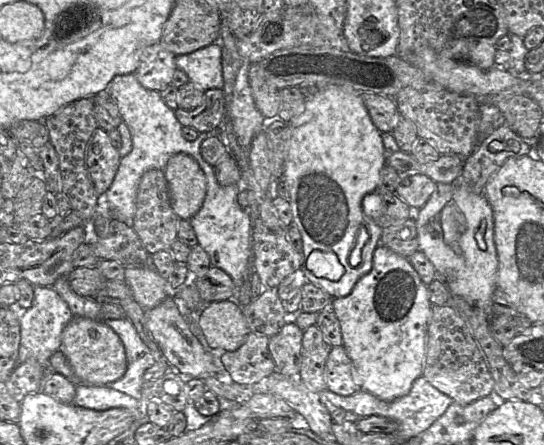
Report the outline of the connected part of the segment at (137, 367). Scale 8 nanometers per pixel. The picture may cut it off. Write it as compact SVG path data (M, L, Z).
M151 352L146 353L146 357L142 356L142 354L132 354L131 363L127 364L125 374L120 379L110 382L104 386L141 400L141 389L144 382L143 374L156 362Z

